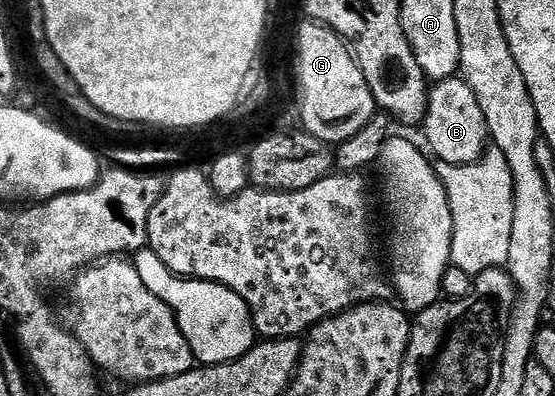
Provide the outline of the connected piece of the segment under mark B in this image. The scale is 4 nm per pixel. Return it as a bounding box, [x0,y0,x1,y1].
[423,75,491,165]

